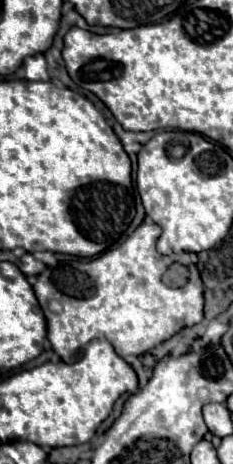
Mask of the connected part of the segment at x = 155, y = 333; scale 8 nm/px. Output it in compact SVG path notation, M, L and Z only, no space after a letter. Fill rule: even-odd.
M143 222L121 246L93 258L93 260L71 260L55 268L45 268L35 282L35 294L47 318L47 338L53 344L53 350L61 356L63 362L75 362L79 352L87 342L95 338L107 338L115 352L125 356L139 356L155 348L159 342L171 338L179 326L193 326L203 320L203 284L197 268L191 264L189 280L181 288L169 288L163 284L163 274L172 264L169 257L157 252L157 238L161 228L153 222Z

